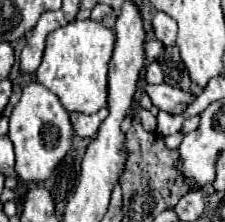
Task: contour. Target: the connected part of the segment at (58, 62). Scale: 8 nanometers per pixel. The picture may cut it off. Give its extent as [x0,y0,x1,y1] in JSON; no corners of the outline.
[36,19,116,113]

